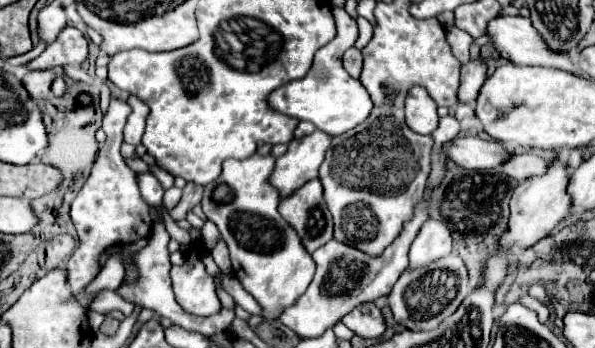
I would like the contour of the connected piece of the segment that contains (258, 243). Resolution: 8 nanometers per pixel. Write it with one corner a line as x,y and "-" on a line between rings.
255,153
241,161
229,159
223,163
223,173
205,185
201,201
203,213
217,225
229,247
235,275
261,305
261,317
265,321
277,319
287,307
291,307
305,293
315,273
311,255
303,251
299,237
287,227
287,223
283,223
283,217
277,211
279,193
267,183
273,167
273,155
263,157

